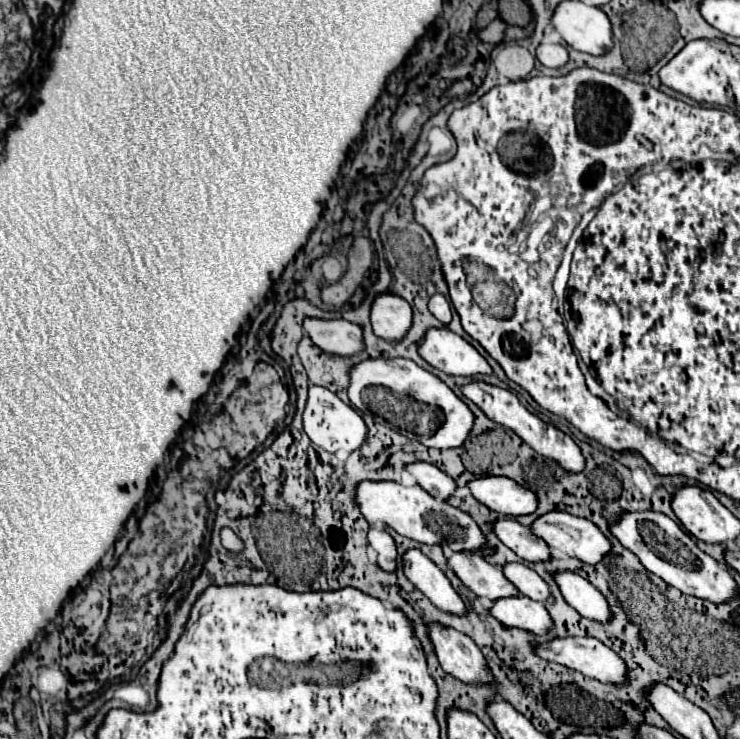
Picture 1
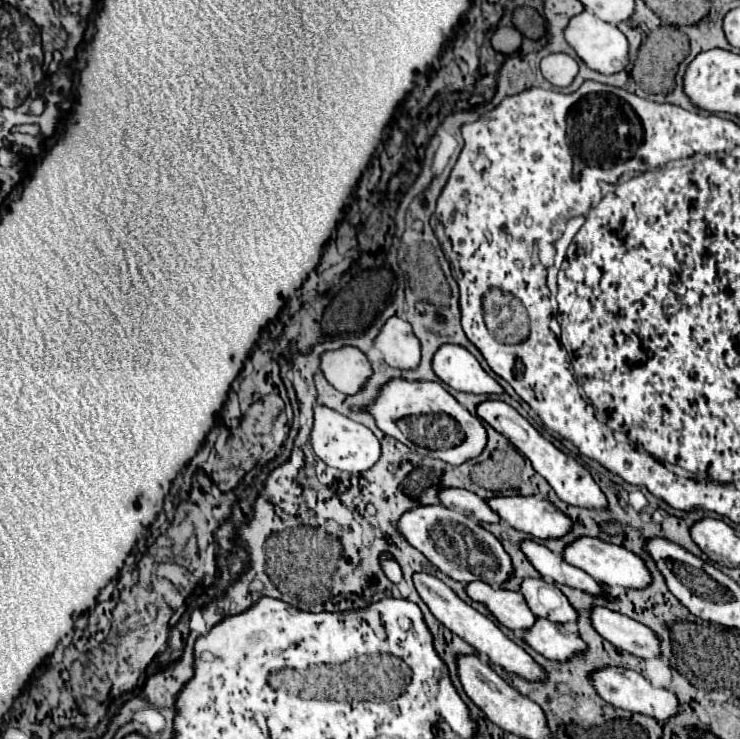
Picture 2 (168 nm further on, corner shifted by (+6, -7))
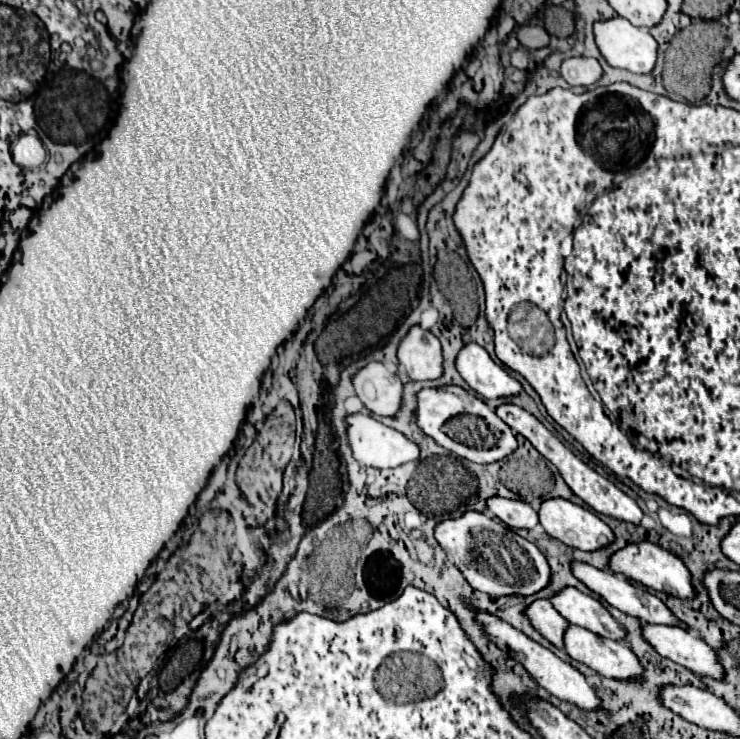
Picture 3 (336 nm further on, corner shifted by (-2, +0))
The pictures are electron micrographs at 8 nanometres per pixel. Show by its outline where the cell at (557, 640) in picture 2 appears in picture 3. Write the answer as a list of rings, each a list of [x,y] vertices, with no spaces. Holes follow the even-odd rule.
[[[568,626],[566,634],[564,634],[564,650],[568,652],[570,658],[588,664],[592,670],[596,670],[604,678],[628,682],[628,680],[638,680],[644,674],[644,666],[640,664],[640,660],[636,658],[636,654],[630,650],[630,646],[626,642],[600,638],[598,634],[592,634],[590,630],[584,630],[580,626]]]

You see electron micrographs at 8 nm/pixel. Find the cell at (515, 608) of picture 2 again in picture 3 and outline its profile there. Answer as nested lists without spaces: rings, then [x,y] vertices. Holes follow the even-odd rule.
[[[536,600],[526,610],[526,616],[544,638],[548,638],[556,648],[564,648],[564,630],[568,628],[568,620],[548,600]]]

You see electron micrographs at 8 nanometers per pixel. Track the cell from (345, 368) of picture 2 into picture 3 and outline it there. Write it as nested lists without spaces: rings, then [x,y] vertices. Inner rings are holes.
[[[370,362],[354,376],[354,388],[362,404],[378,416],[394,418],[402,406],[402,380],[392,366]]]

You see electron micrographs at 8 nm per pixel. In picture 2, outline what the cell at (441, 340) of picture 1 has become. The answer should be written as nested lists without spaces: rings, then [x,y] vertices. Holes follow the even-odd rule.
[[[440,345],[432,359],[432,371],[440,381],[456,391],[502,393],[502,387],[478,363],[478,359],[460,345]]]

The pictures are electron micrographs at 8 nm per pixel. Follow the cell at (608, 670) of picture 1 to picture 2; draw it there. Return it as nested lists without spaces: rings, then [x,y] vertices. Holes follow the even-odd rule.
[[[608,665],[608,669],[594,669],[588,677],[590,677],[596,693],[614,707],[636,711],[642,715],[650,715],[660,721],[664,721],[676,713],[678,701],[676,701],[674,693],[668,689],[662,689],[662,687],[654,687],[648,679],[644,679],[640,673],[636,673],[632,669],[616,669],[616,667]]]

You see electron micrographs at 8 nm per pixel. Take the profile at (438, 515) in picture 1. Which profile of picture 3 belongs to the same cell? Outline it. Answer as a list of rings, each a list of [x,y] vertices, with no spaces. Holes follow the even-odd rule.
[[[470,510],[456,520],[446,520],[436,526],[434,534],[440,546],[446,550],[446,554],[452,558],[452,562],[460,568],[468,584],[474,590],[490,594],[492,598],[510,594],[532,596],[550,584],[552,570],[542,550],[536,544],[512,532],[510,528],[502,526],[500,522],[494,522],[484,512]]]

